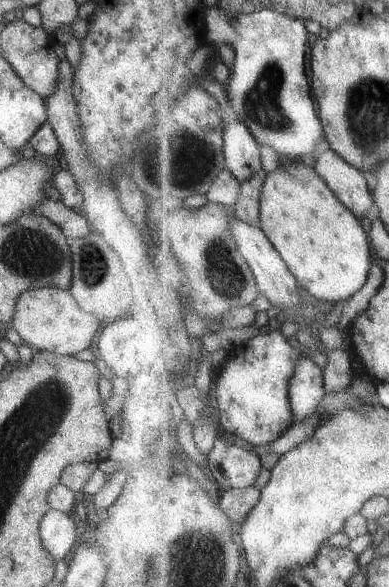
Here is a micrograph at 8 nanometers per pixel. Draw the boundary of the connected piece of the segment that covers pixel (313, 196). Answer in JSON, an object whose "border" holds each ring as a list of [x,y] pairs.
{"border":[[[291,159],[283,161],[277,171],[266,176],[260,208],[260,228],[313,298],[335,304],[365,287],[373,264],[370,237],[315,167]]]}

